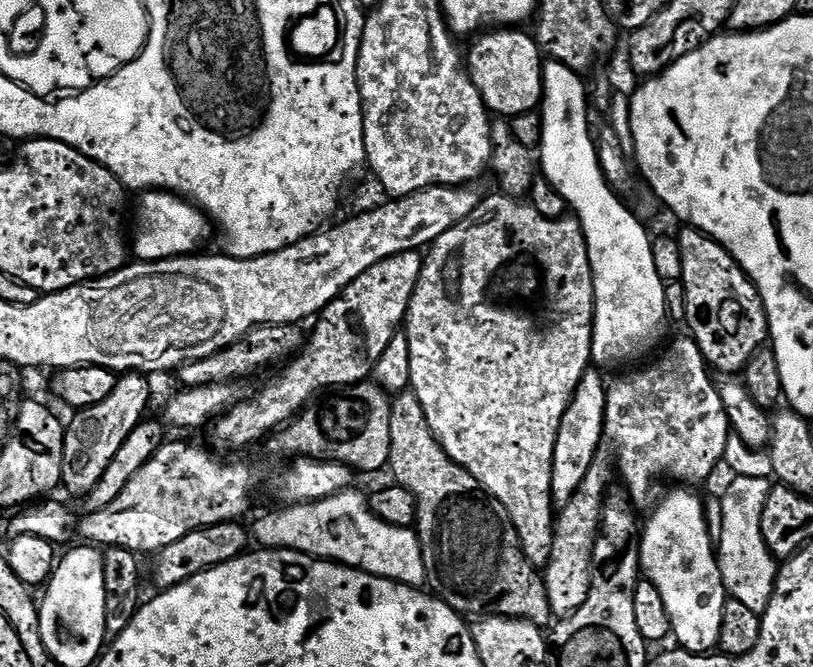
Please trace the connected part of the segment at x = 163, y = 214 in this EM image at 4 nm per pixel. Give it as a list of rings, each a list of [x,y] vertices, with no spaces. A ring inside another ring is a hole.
[[[148,190],[143,193],[140,200],[140,209],[135,209],[134,224],[136,220],[136,244],[134,240],[134,256],[140,262],[155,262],[169,260],[171,256],[186,256],[195,253],[208,240],[208,235],[214,232],[214,224],[205,213],[201,212],[195,204],[170,192]]]

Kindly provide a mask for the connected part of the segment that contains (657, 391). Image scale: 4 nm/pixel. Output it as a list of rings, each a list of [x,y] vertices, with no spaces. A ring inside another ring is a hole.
[[[685,338],[685,340],[680,340],[677,342],[676,345],[673,346],[672,349],[669,350],[668,353],[665,354],[664,357],[661,358],[661,360],[656,360],[653,362],[652,365],[649,366],[649,368],[640,368],[637,367],[635,370],[637,372],[632,372],[629,374],[629,376],[620,376],[617,378],[616,381],[609,383],[607,385],[608,390],[608,397],[606,398],[606,414],[604,415],[604,435],[607,437],[607,439],[610,441],[612,439],[612,448],[614,451],[616,451],[616,464],[618,467],[620,467],[620,476],[622,479],[624,479],[623,487],[626,489],[633,505],[640,506],[640,504],[648,504],[651,505],[653,503],[652,500],[652,480],[677,480],[675,483],[680,486],[696,486],[692,484],[700,484],[703,482],[703,480],[708,480],[711,478],[712,475],[716,472],[716,467],[720,464],[720,459],[723,458],[724,455],[728,452],[728,436],[730,437],[730,425],[728,422],[728,415],[726,414],[726,410],[724,409],[724,403],[722,402],[722,398],[720,397],[720,390],[717,386],[716,382],[712,382],[712,376],[713,373],[710,371],[708,364],[704,360],[704,356],[700,353],[700,347],[697,346],[696,341],[691,338]]]

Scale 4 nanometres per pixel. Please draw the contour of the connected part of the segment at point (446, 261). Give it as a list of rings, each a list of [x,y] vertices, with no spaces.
[[[503,194],[495,195],[485,195],[480,201],[478,210],[474,210],[470,218],[446,230],[446,234],[442,234],[442,238],[438,238],[427,249],[424,268],[421,270],[420,280],[409,303],[406,319],[406,335],[410,346],[410,378],[412,379],[410,388],[416,393],[418,402],[422,402],[422,410],[426,410],[426,422],[430,422],[430,430],[434,438],[438,438],[442,450],[446,450],[446,454],[454,463],[465,468],[483,486],[485,492],[498,502],[502,502],[502,506],[506,506],[518,530],[521,550],[526,554],[528,561],[540,570],[552,557],[554,535],[552,467],[558,426],[562,422],[562,414],[566,414],[566,406],[571,402],[578,382],[584,377],[584,373],[589,371],[592,364],[592,319],[596,309],[594,282],[586,238],[580,228],[579,220],[542,218],[542,214],[538,214],[531,203],[521,202],[519,199]]]

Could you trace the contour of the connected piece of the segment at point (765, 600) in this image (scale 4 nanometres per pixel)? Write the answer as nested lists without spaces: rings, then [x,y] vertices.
[[[740,476],[730,481],[724,496],[719,497],[722,534],[718,538],[718,559],[725,593],[742,602],[742,606],[761,614],[766,606],[770,606],[778,571],[778,561],[770,554],[762,538],[762,510],[774,487],[773,481],[765,476]]]

